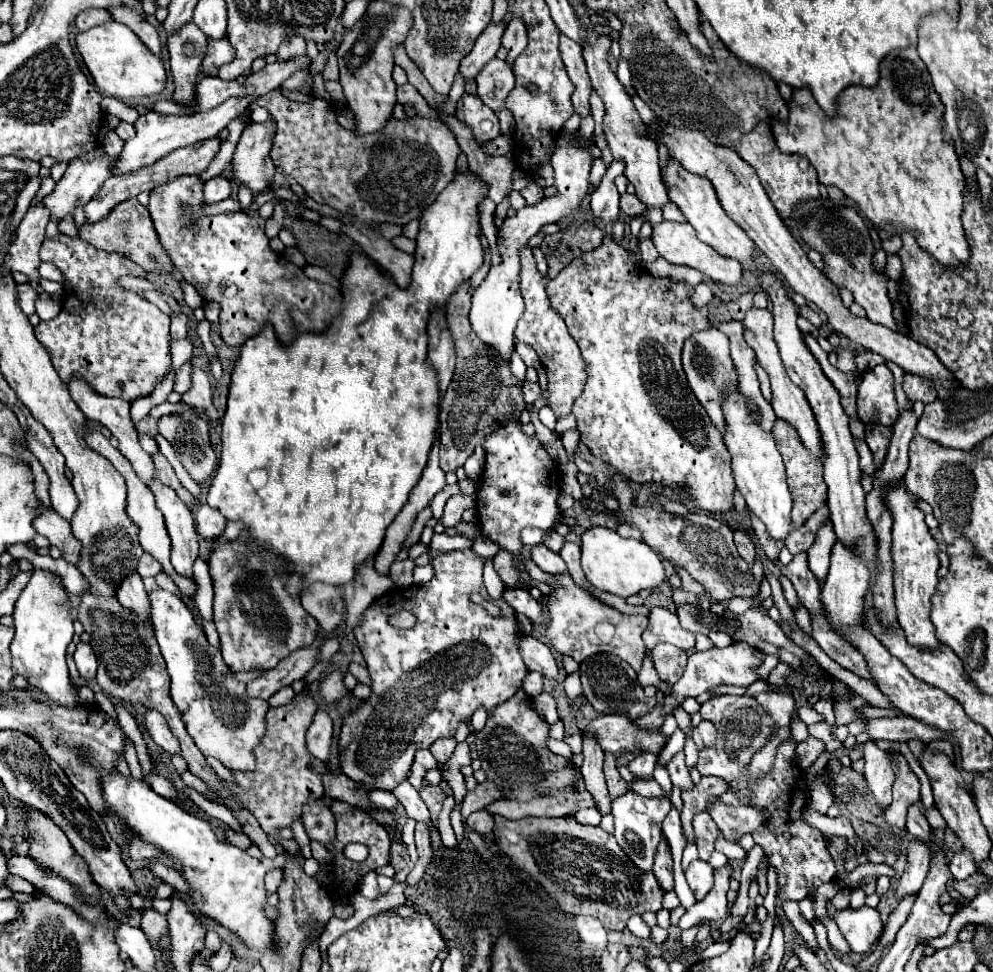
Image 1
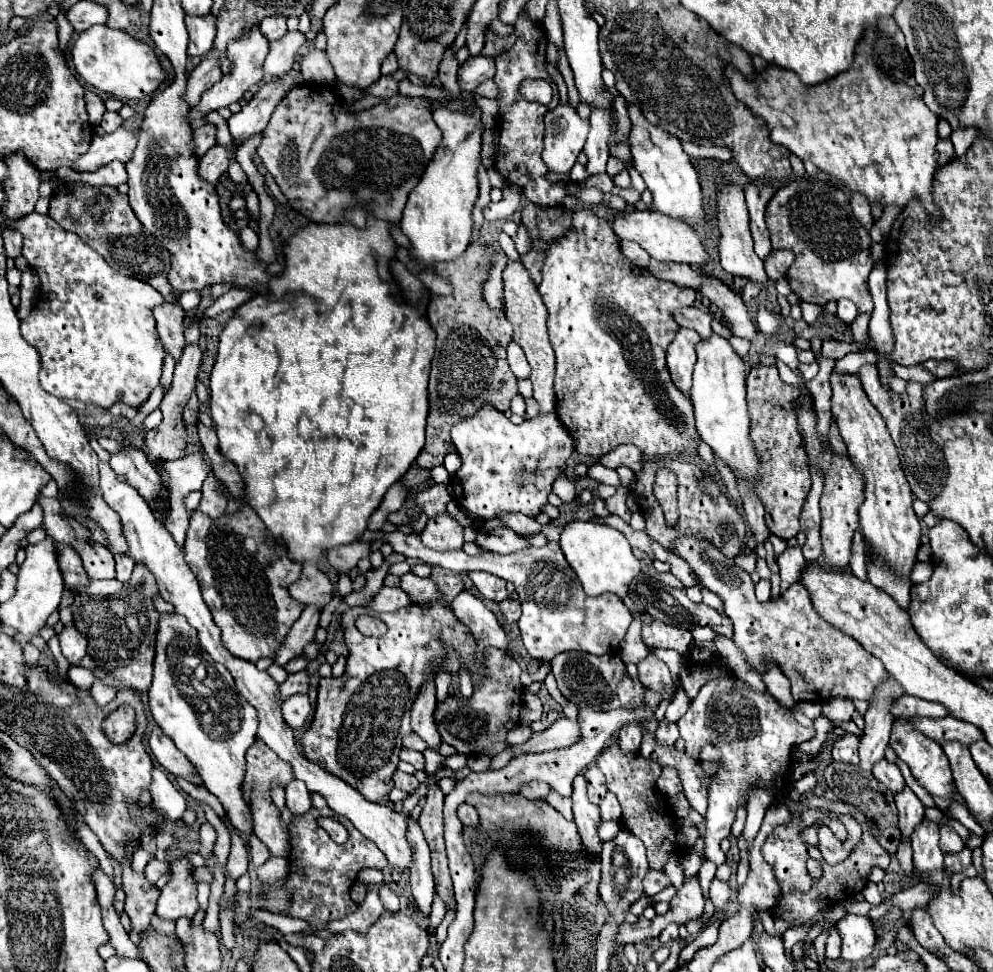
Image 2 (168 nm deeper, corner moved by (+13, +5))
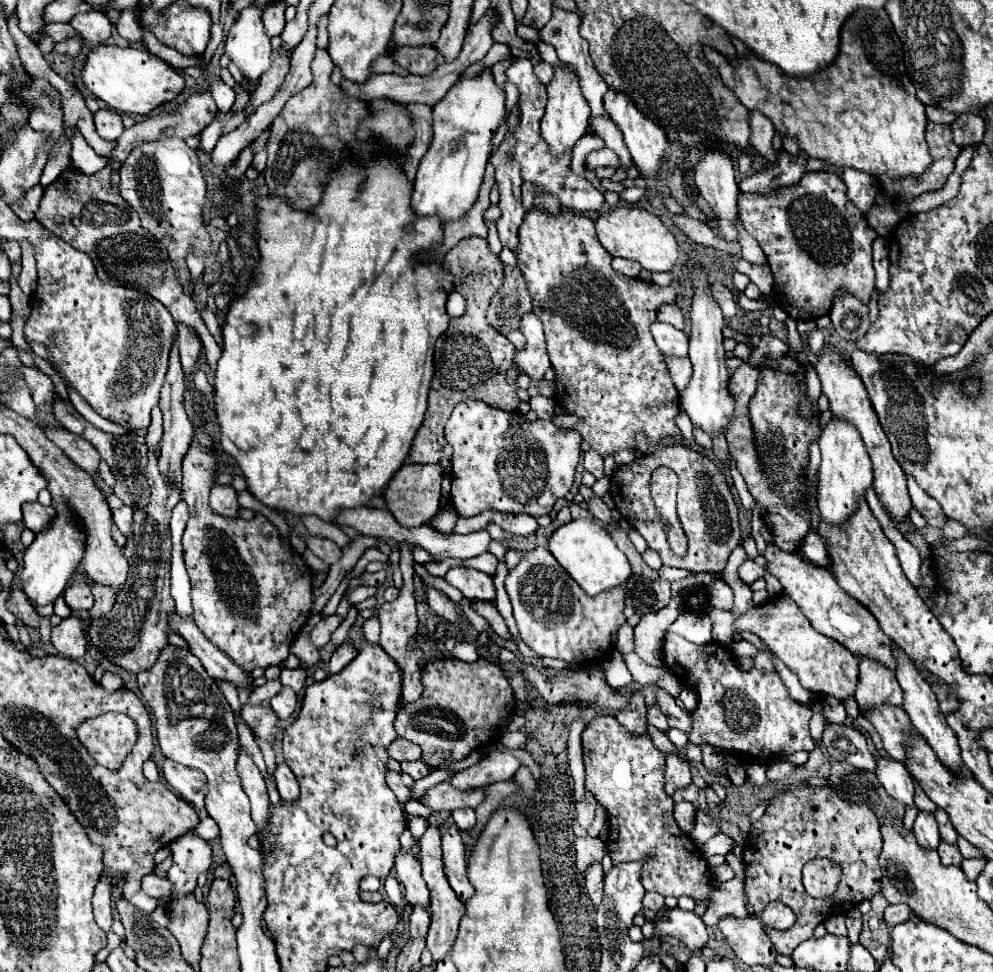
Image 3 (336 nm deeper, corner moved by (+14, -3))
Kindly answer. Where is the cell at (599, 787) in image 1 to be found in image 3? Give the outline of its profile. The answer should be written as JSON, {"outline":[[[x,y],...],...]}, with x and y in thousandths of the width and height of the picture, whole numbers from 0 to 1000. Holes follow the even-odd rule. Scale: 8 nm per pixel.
{"outline":[[[595,888],[591,892],[589,906],[591,906],[591,917],[593,917],[595,927],[599,931],[603,931],[607,925],[607,892],[605,892],[605,888]]]}

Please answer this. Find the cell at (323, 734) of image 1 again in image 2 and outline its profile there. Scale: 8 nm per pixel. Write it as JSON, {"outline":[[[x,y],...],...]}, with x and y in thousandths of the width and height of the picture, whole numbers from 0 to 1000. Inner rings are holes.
{"outline":[[[296,715],[296,717],[290,717],[286,723],[284,723],[284,736],[286,736],[286,742],[294,748],[294,750],[304,750],[312,738],[312,721],[310,721],[310,715]]]}

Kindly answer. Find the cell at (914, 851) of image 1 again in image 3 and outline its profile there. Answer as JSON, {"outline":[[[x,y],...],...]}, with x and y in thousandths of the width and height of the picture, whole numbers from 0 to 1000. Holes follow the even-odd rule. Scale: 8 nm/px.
{"outline":[[[885,781],[883,785],[883,801],[887,803],[887,808],[891,810],[891,814],[911,826],[911,830],[919,830],[919,806],[917,806],[917,797],[911,791],[911,787],[907,787],[905,783],[899,781]]]}

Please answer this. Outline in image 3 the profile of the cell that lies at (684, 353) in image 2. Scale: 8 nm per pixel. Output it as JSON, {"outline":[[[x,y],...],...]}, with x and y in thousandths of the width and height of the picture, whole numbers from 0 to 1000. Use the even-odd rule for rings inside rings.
{"outline":[[[660,332],[656,336],[658,349],[662,353],[662,357],[666,359],[666,363],[670,367],[692,367],[692,355],[694,355],[694,347],[680,338],[678,334],[670,334],[670,332]]]}

